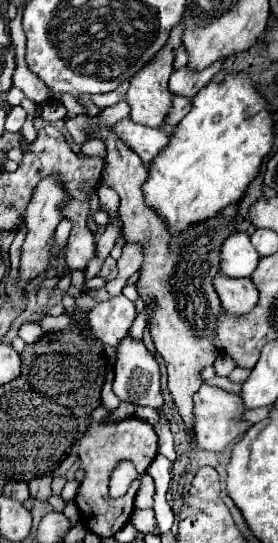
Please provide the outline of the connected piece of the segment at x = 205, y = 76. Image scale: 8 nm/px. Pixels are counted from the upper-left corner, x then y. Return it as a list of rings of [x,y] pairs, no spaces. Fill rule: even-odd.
[[[224,61],[214,63],[212,67],[208,67],[204,71],[190,71],[188,67],[174,71],[170,77],[170,85],[168,85],[172,95],[184,95],[184,97],[192,99],[222,69],[222,63]]]

